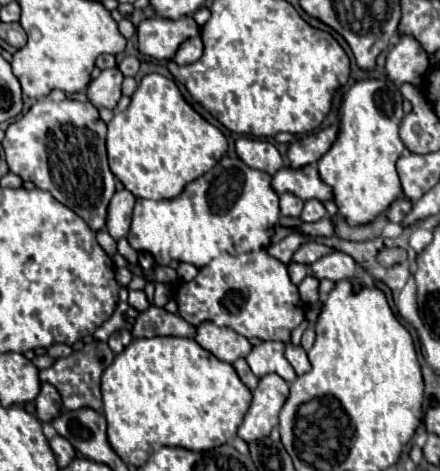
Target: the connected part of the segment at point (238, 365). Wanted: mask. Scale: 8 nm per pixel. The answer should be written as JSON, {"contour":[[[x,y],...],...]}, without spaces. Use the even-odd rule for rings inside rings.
{"contour":[[[239,359],[239,361],[235,361],[233,363],[233,367],[235,367],[235,371],[237,371],[237,375],[239,375],[239,379],[253,391],[255,387],[257,387],[257,377],[251,373],[251,369],[249,369],[249,365],[247,365],[247,361],[245,359]]]}

